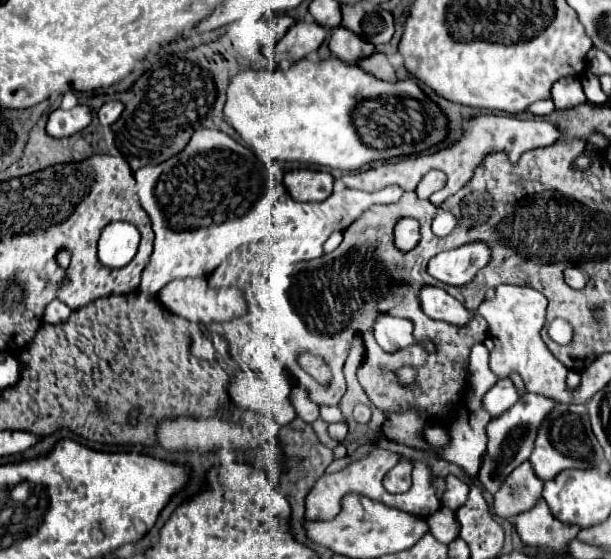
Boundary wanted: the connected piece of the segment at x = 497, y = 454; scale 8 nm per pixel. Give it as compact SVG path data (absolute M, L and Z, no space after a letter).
M525 392L515 406L511 406L503 414L499 414L499 416L489 420L489 424L485 426L487 452L485 452L481 470L479 470L479 482L481 482L481 488L487 494L495 494L499 490L499 484L505 482L505 478L521 462L525 462L529 458L529 454L533 450L533 438L535 438L537 426L541 426L541 418L545 418L545 414L549 414L551 406L555 406L553 400L549 400L545 396L539 396L539 394Z

